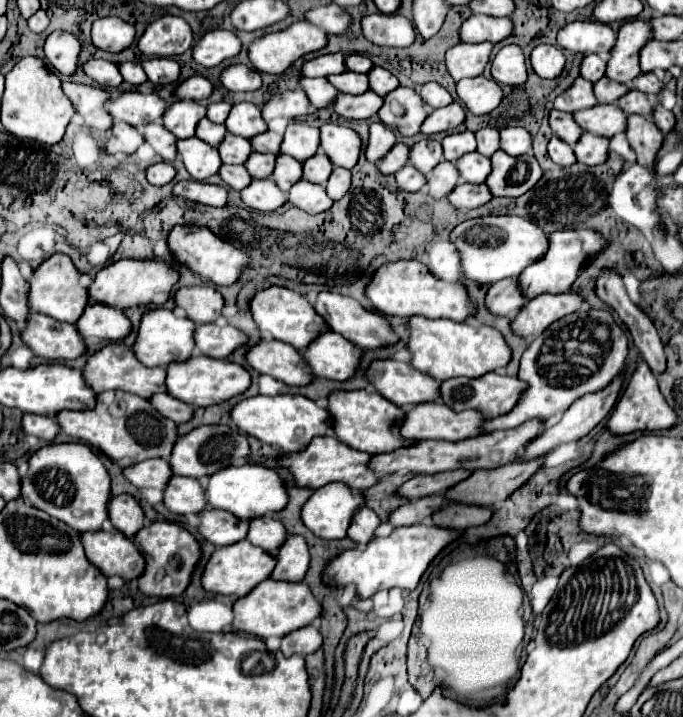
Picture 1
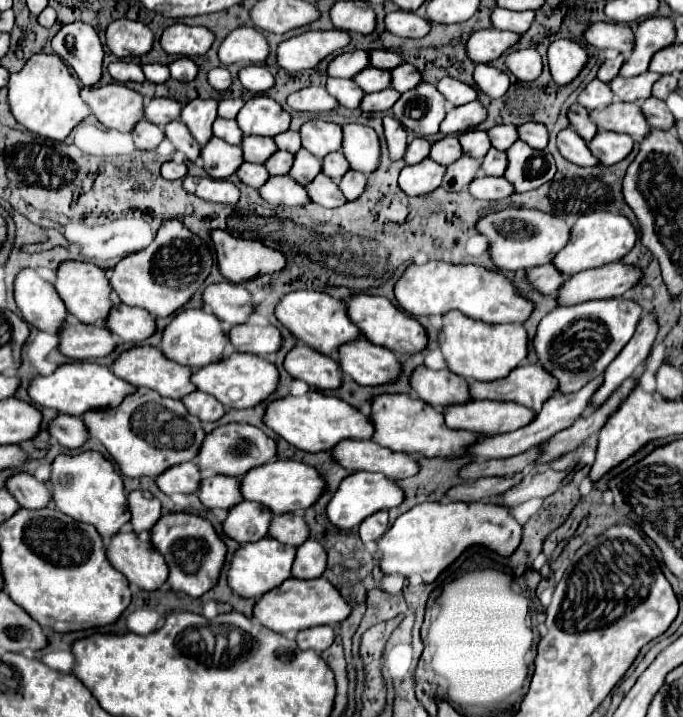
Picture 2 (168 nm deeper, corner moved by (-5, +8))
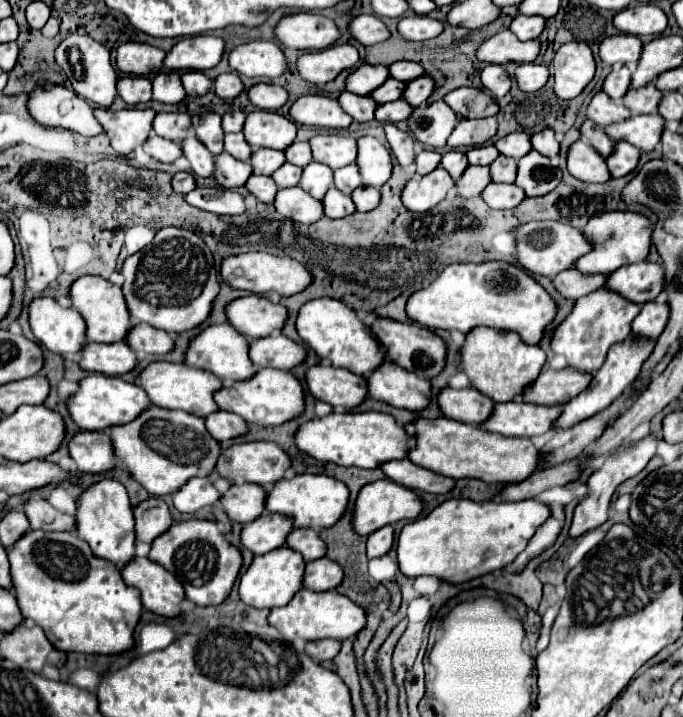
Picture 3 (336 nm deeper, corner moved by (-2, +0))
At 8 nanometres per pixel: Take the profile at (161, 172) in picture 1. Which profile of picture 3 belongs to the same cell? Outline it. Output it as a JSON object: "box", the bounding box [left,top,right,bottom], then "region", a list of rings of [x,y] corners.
{"box":[172,173,196,193],"region":[[[176,173],[174,179],[172,179],[172,189],[176,193],[190,193],[192,189],[196,189],[196,183],[194,183],[194,175],[192,173]]]}

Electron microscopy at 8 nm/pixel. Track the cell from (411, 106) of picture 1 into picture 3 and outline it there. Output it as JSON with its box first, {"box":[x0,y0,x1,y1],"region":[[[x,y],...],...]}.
{"box":[408,101,456,147],"region":[[[436,101],[432,105],[416,107],[408,119],[408,125],[420,143],[430,147],[444,147],[452,127],[456,127],[456,121],[456,113],[444,101]]]}

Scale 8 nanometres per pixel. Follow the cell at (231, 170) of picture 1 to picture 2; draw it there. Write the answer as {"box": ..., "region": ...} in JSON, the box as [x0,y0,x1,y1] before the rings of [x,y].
{"box":[237,163,269,189],"region":[[[243,163],[239,169],[237,169],[237,177],[245,183],[245,185],[249,185],[249,187],[255,187],[255,189],[259,189],[265,181],[267,181],[267,177],[269,177],[269,173],[267,173],[267,169],[265,169],[265,165],[255,165],[255,163]]]}

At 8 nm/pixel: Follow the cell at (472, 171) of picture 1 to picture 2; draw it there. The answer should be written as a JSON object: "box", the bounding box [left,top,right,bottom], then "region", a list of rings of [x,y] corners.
{"box":[481,147,507,175],"region":[[[495,147],[489,149],[489,153],[483,157],[483,163],[481,163],[481,171],[485,175],[503,175],[507,167],[507,155]]]}

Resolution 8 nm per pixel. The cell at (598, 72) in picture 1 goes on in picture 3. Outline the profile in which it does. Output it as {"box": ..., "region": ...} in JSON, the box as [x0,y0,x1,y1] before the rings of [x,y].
{"box":[604,67,630,99],"region":[[[622,67],[620,71],[612,71],[604,81],[604,93],[612,99],[622,99],[624,93],[630,89],[630,69]]]}

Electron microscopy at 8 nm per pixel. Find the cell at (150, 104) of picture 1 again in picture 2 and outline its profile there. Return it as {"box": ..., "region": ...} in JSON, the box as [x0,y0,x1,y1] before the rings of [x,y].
{"box":[143,97,181,125],"region":[[[153,97],[153,99],[145,99],[143,105],[143,115],[147,121],[155,123],[155,125],[165,125],[173,119],[179,119],[181,113],[181,103],[169,97]]]}

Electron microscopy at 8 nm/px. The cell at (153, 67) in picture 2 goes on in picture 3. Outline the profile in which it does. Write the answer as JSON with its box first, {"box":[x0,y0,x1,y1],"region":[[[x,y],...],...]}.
{"box":[154,71,186,103],"region":[[[168,71],[168,73],[158,73],[154,77],[154,99],[160,103],[180,103],[186,97],[186,91],[180,81],[180,73]]]}

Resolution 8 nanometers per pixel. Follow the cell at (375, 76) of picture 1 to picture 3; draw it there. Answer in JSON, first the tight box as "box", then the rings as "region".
{"box":[404,75,434,107],"region":[[[428,75],[418,77],[418,79],[414,79],[414,81],[408,83],[408,87],[406,87],[406,91],[404,91],[404,99],[406,99],[412,107],[424,105],[424,103],[430,99],[432,89],[434,89],[432,77],[428,77]]]}

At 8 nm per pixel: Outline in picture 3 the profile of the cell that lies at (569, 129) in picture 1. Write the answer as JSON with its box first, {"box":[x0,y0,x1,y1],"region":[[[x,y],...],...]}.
{"box":[582,121,616,157],"region":[[[586,121],[586,123],[582,125],[582,133],[584,133],[584,135],[588,135],[588,139],[590,139],[592,147],[594,147],[594,149],[598,149],[598,153],[600,153],[602,157],[610,157],[610,153],[614,151],[616,141],[612,141],[612,139],[606,135],[606,131],[604,131],[604,129],[600,131],[600,129],[592,127],[592,123],[590,123],[590,121]]]}

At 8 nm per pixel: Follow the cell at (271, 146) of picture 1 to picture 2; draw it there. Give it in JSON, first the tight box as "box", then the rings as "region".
{"box":[273,131,301,153],"region":[[[287,131],[287,133],[279,133],[279,137],[273,137],[275,145],[279,149],[285,149],[289,153],[297,153],[299,147],[301,147],[301,139],[299,139],[299,133],[295,131]]]}

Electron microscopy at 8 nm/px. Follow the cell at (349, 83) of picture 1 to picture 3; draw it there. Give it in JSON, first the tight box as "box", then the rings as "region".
{"box":[370,77,406,105],"region":[[[388,77],[388,81],[386,81],[384,85],[380,85],[380,89],[374,89],[370,97],[372,97],[378,105],[382,105],[382,103],[390,103],[390,101],[400,99],[402,93],[404,93],[404,89],[406,89],[406,83]]]}

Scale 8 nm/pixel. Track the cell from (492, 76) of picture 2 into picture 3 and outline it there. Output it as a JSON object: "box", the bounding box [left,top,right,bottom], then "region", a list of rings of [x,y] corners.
{"box":[482,65,510,99],"region":[[[486,65],[482,69],[482,85],[498,99],[510,91],[510,77],[500,65]]]}

